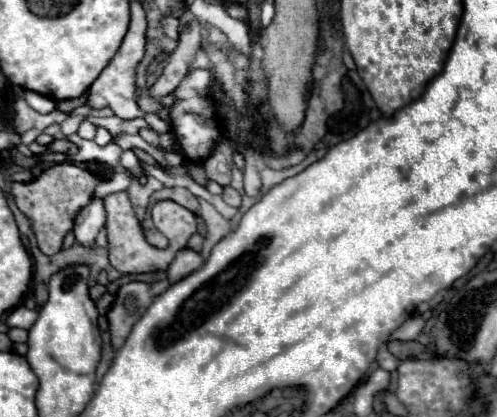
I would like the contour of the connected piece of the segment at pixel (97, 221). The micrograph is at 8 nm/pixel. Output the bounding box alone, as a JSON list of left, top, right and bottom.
[75,199,105,247]

